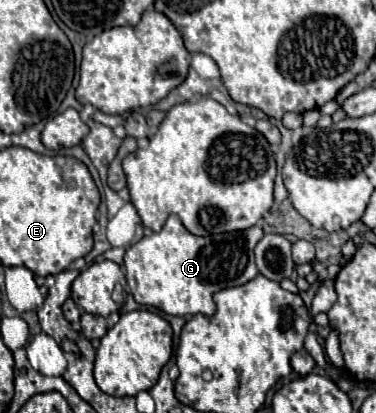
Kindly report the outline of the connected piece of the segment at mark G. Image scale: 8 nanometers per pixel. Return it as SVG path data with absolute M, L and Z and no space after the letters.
M170 215L162 231L152 233L148 237L142 237L138 243L130 245L124 255L124 269L126 269L126 279L128 287L140 305L156 307L162 309L168 315L196 315L202 313L206 317L212 317L216 313L216 305L212 301L212 295L226 289L226 287L236 287L244 285L250 279L258 275L258 269L254 265L254 245L262 239L264 231L254 225L244 231L234 231L234 233L222 233L214 237L196 237L192 235L178 217Z

